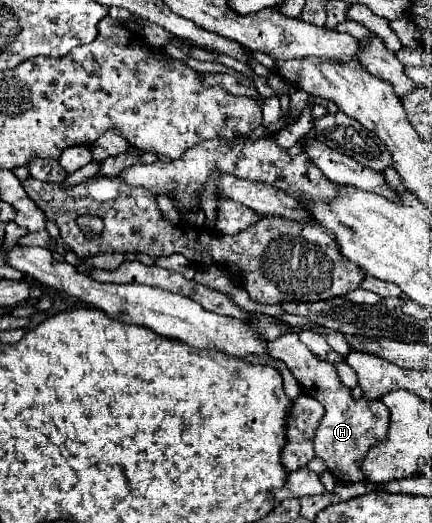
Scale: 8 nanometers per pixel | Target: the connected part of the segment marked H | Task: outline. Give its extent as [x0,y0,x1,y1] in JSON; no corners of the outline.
[269,333,389,483]

